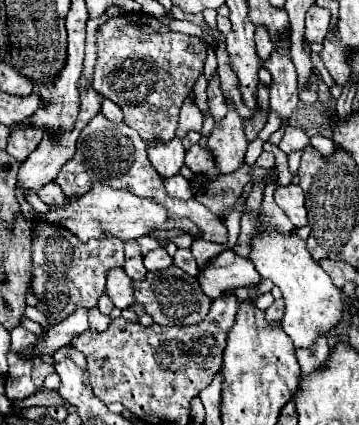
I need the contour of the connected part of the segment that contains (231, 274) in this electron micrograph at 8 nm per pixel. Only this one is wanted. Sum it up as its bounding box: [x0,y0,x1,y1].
[198,250,262,300]

